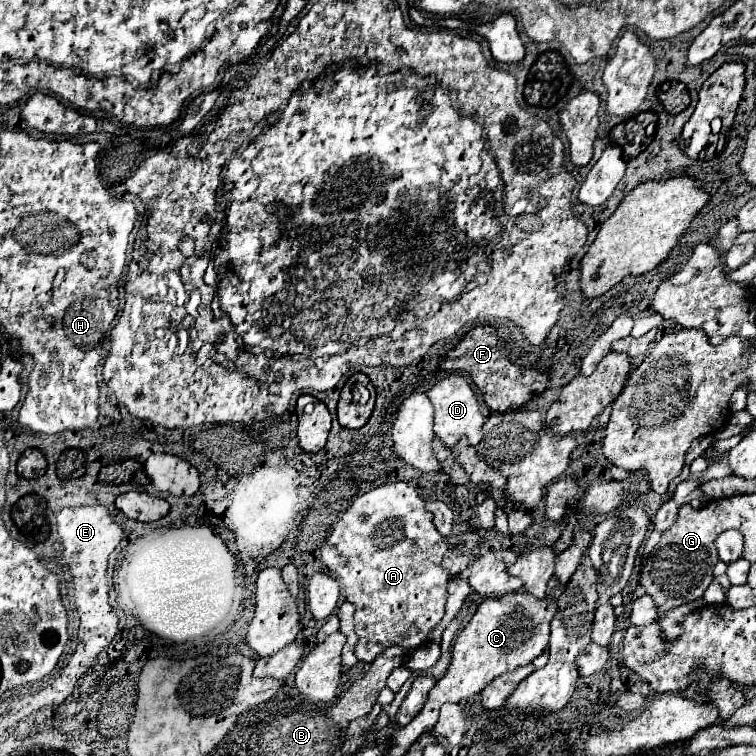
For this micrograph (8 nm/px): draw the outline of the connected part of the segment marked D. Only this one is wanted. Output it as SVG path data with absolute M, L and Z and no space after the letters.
M450 374L438 384L434 384L428 392L430 402L436 408L434 416L434 434L448 446L452 448L462 436L468 436L470 446L478 446L484 438L484 424L486 424L486 414L482 414L482 408L478 404L478 398L472 390L472 382L468 376L458 376Z

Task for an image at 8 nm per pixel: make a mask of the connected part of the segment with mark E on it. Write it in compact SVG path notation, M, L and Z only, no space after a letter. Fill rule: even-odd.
M80 506L80 508L64 508L58 514L58 534L64 544L64 562L70 566L72 576L74 576L74 602L80 614L80 620L92 620L88 624L88 630L84 630L80 642L88 642L98 638L100 646L106 646L118 630L118 616L114 608L108 602L108 580L106 580L106 568L108 568L108 556L116 550L116 546L122 542L124 532L122 528L112 520L110 512L100 506ZM92 630L98 630L92 632Z

